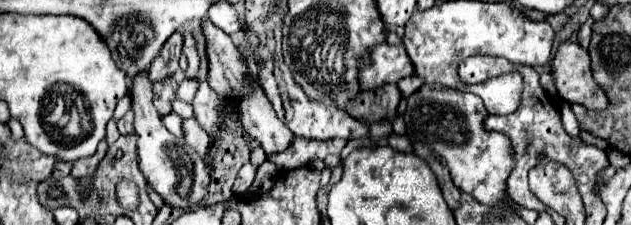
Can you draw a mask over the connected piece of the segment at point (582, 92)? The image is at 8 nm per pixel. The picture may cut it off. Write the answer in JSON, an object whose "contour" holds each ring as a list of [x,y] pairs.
{"contour":[[[563,42],[551,62],[551,76],[557,94],[573,104],[581,104],[587,110],[605,110],[609,106],[603,90],[593,82],[589,52],[577,42]]]}

